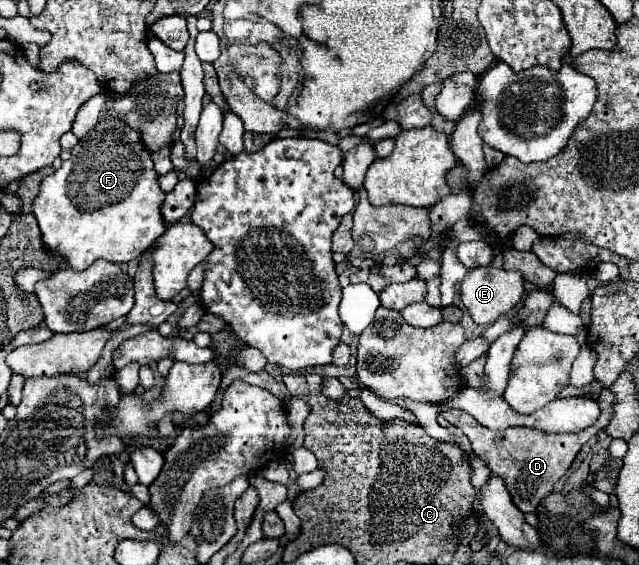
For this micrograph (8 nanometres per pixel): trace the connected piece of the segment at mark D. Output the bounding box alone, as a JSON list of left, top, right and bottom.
[442,388,614,512]

